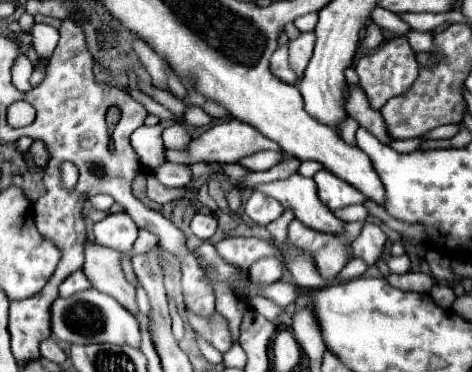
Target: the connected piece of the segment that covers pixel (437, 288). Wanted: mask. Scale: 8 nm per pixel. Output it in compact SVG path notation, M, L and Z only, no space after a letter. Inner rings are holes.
M435 284L433 288L431 288L431 298L435 300L435 304L437 306L443 306L445 310L449 310L451 306L453 306L453 302L455 302L455 292L453 292L453 288L449 288L447 284Z

